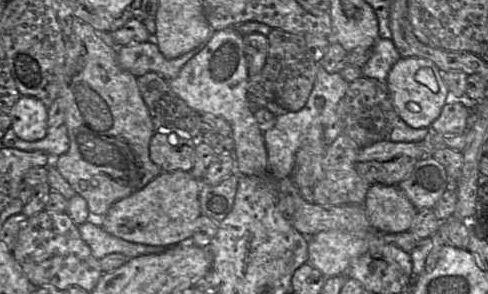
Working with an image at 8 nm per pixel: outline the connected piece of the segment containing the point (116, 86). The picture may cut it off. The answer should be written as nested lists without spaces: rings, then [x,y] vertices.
[[[74,17],[72,34],[65,43],[65,54],[58,97],[65,101],[64,124],[69,148],[50,165],[54,165],[76,194],[86,200],[89,212],[105,215],[115,202],[142,190],[162,174],[163,170],[150,159],[149,144],[155,130],[136,77],[119,65],[116,46],[108,46],[89,24]]]

